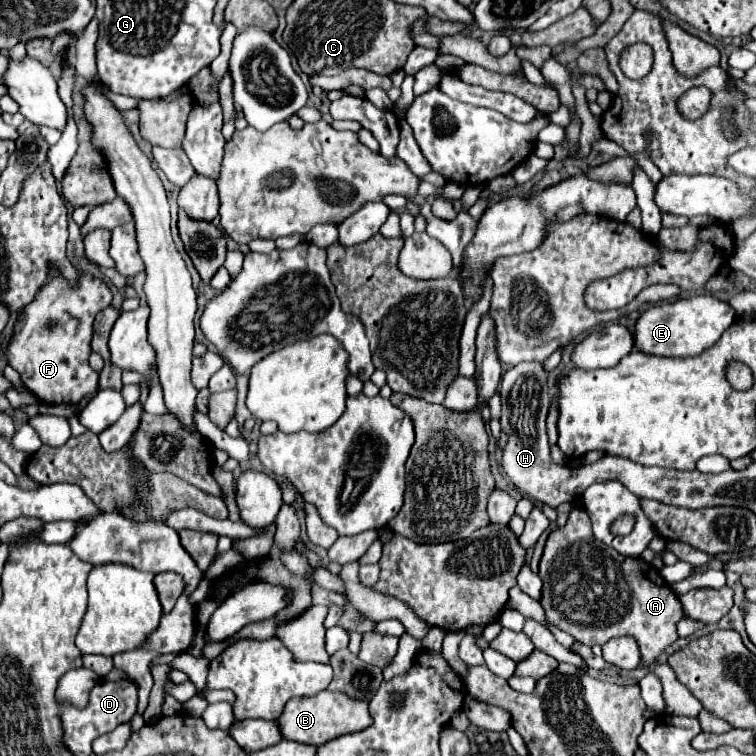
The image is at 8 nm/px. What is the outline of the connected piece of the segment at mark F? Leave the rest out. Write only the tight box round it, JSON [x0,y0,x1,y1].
[7,275,111,405]

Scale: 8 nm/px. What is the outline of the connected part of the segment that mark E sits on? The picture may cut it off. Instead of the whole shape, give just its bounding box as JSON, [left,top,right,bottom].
[635,295,735,357]

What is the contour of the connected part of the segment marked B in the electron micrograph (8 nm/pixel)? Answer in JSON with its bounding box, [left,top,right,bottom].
[279,691,373,747]

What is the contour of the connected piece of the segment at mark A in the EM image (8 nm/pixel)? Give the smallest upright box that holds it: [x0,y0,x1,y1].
[539,509,683,667]

